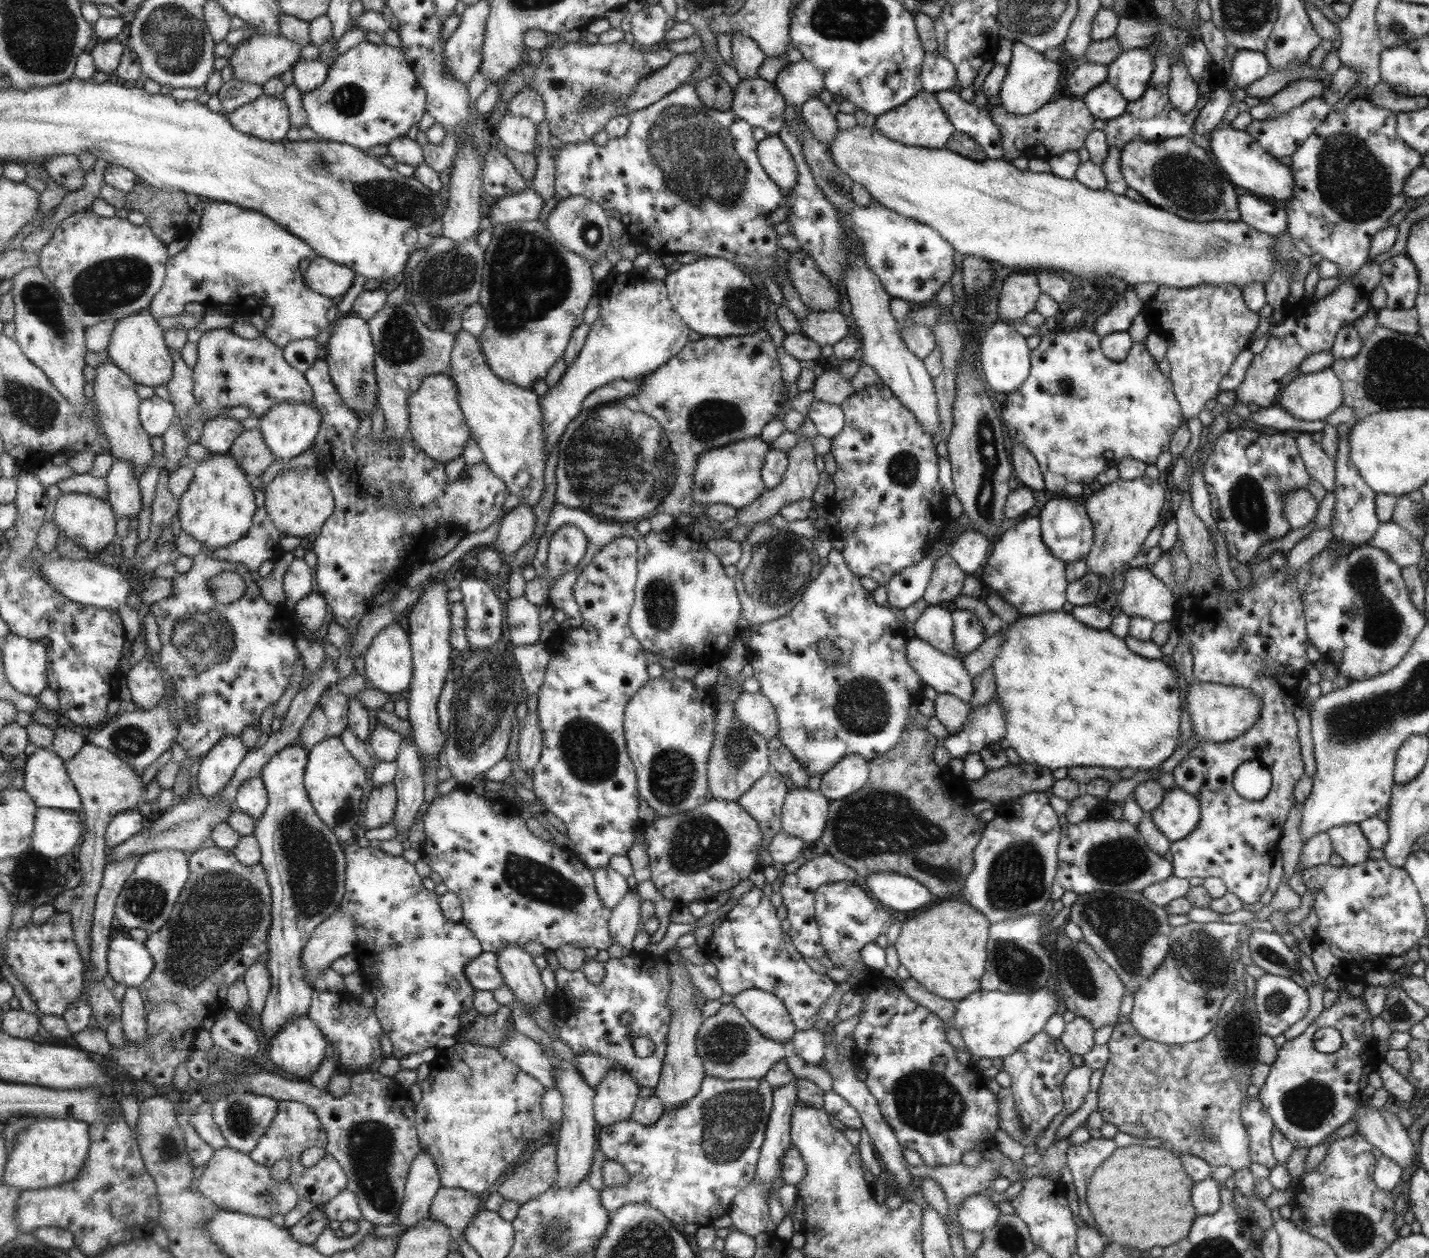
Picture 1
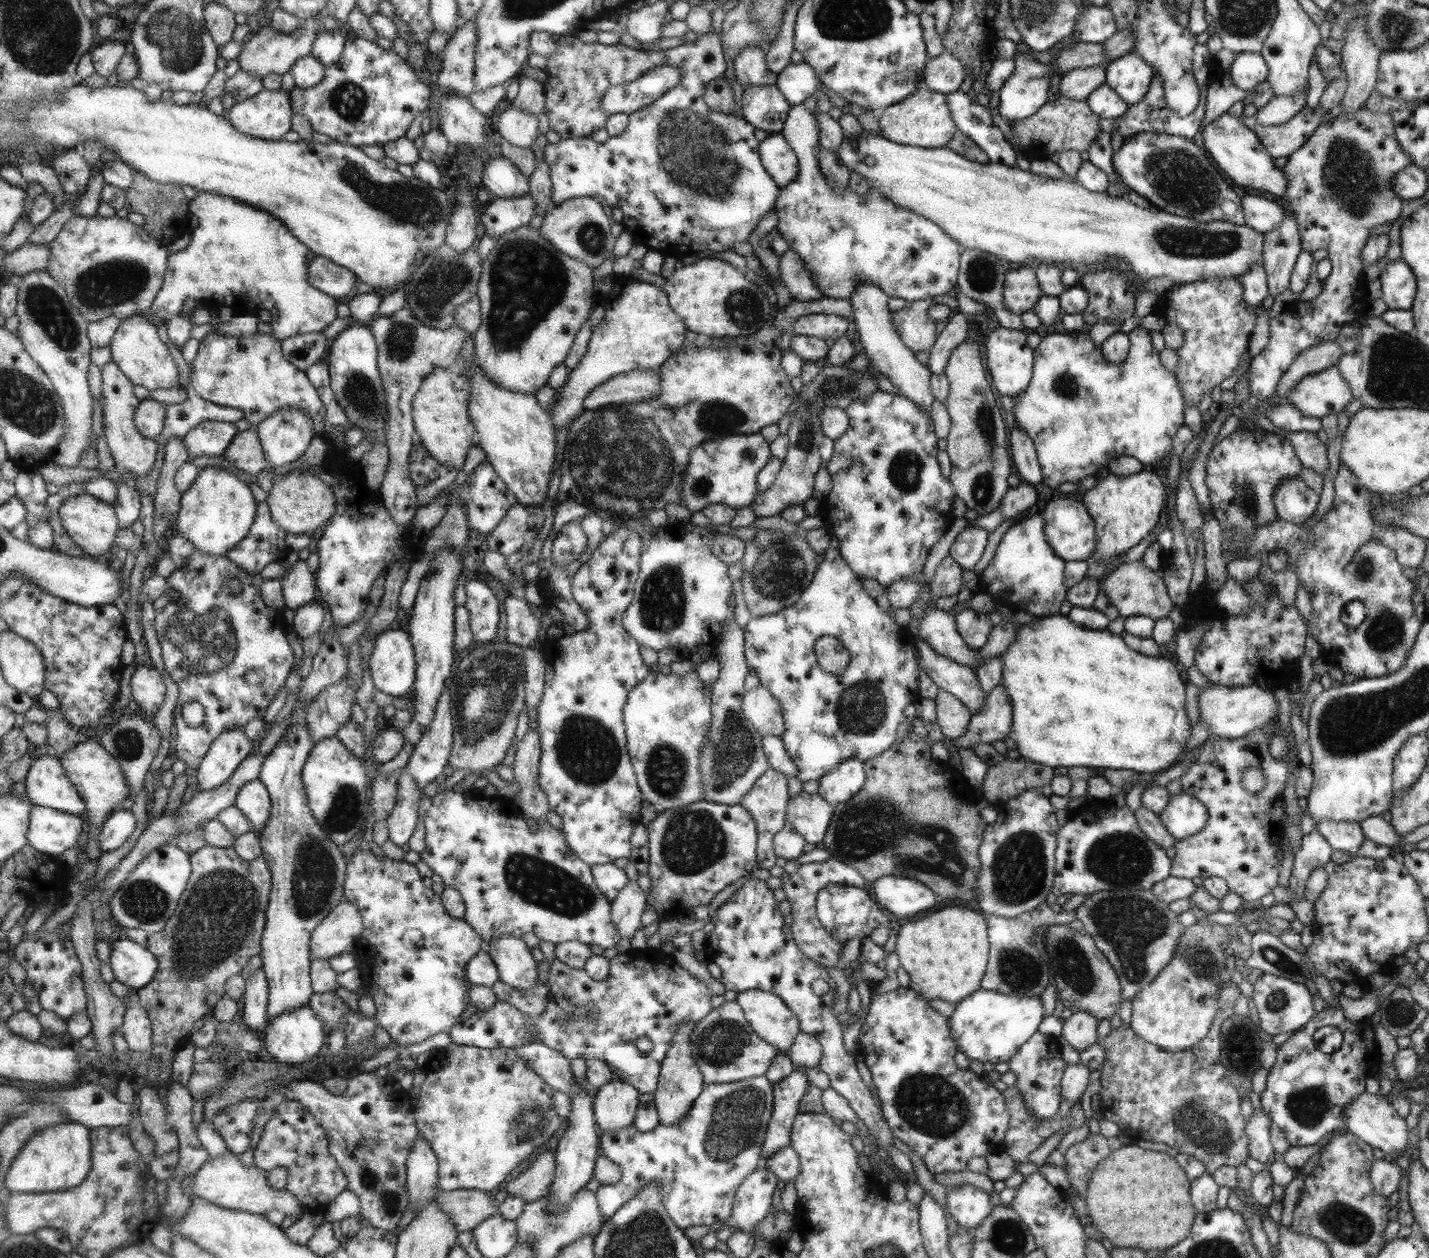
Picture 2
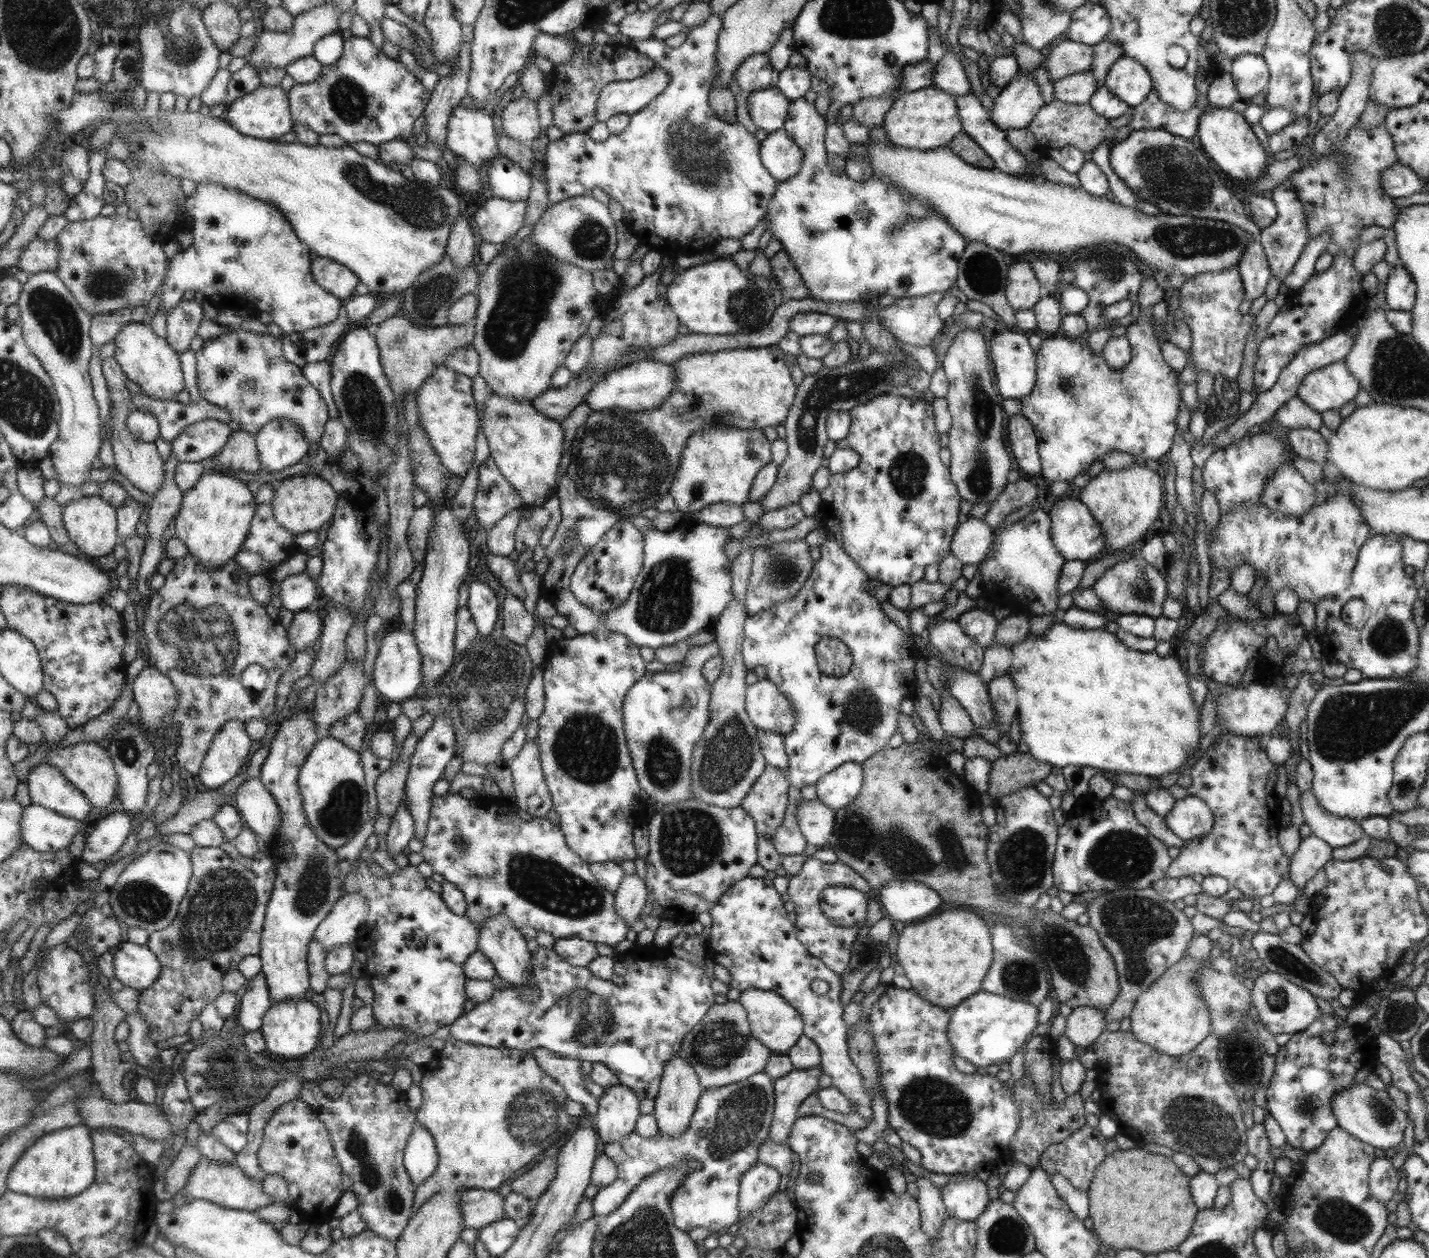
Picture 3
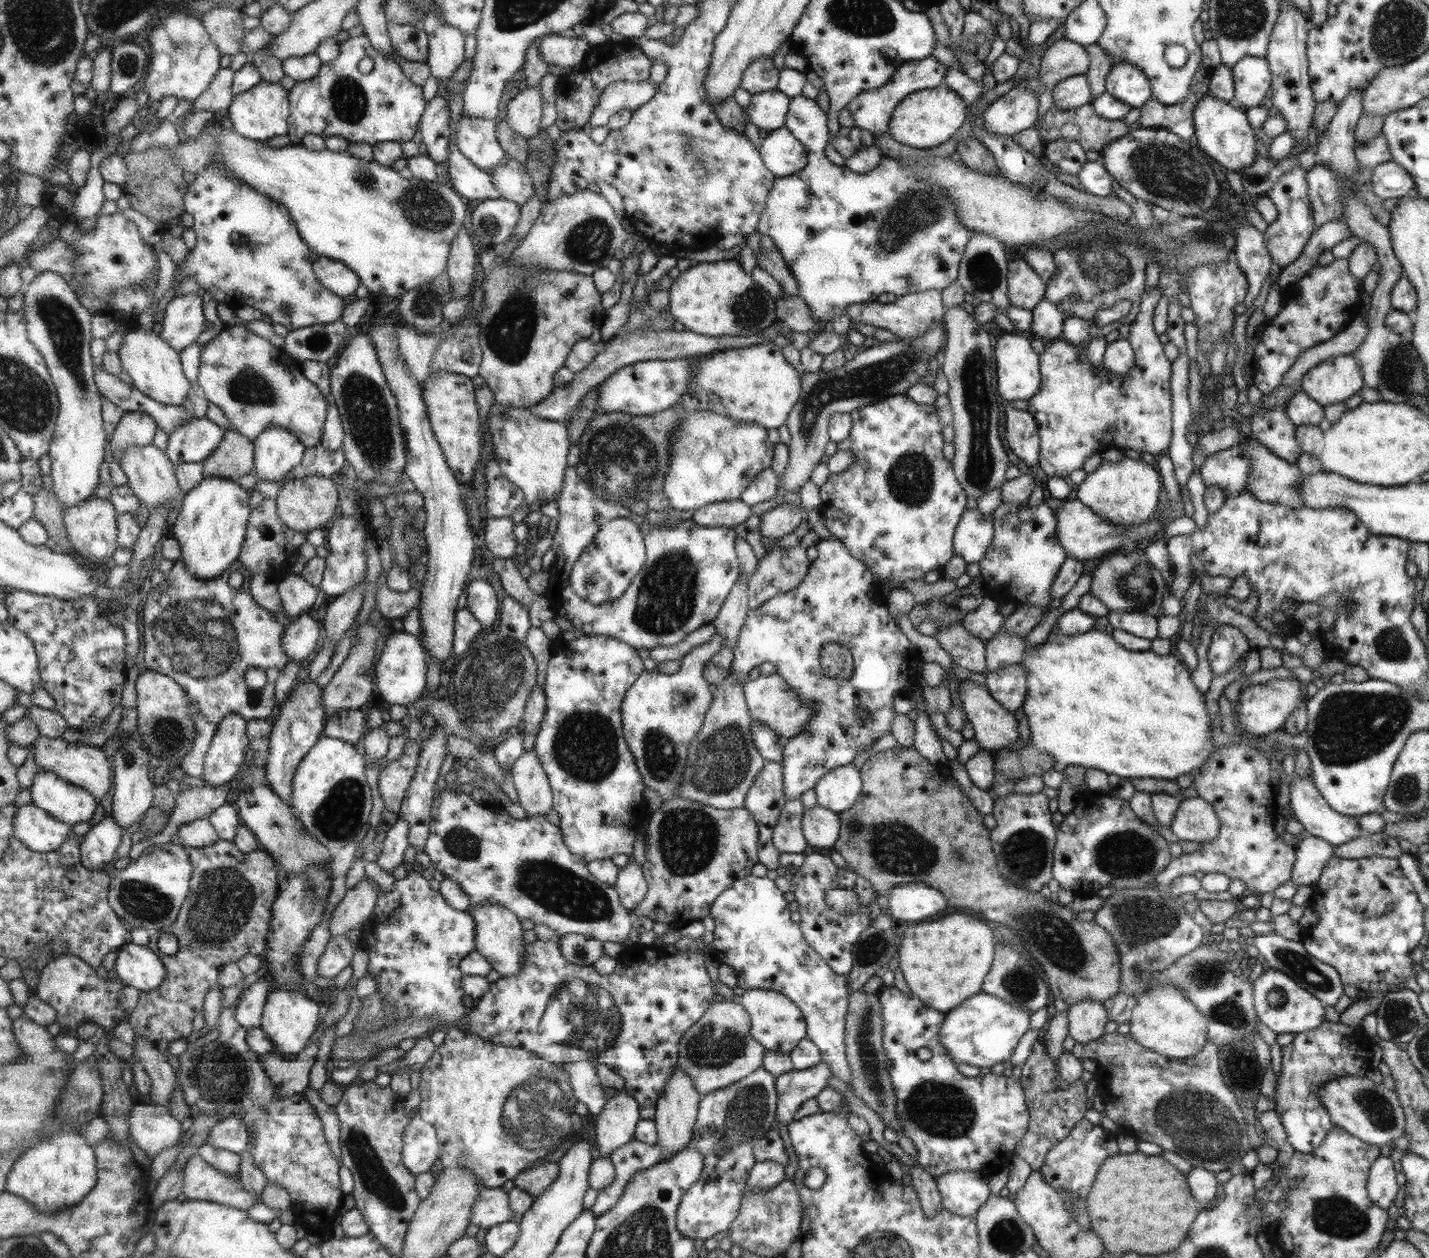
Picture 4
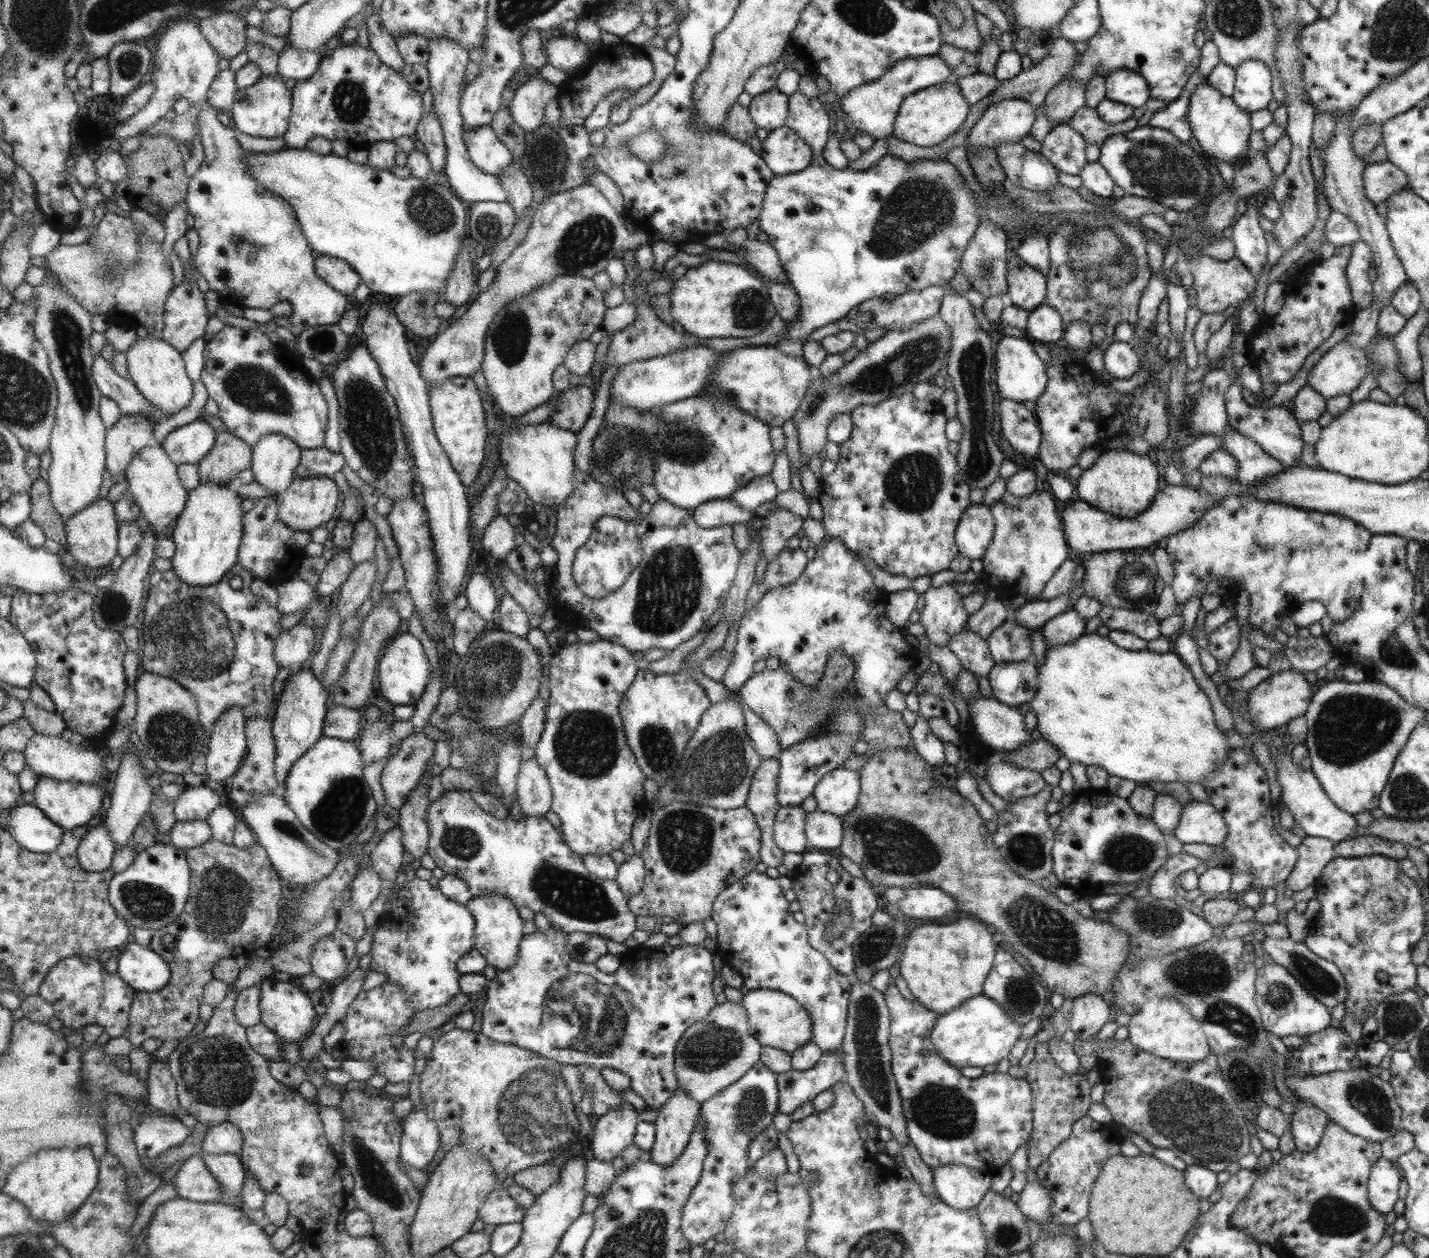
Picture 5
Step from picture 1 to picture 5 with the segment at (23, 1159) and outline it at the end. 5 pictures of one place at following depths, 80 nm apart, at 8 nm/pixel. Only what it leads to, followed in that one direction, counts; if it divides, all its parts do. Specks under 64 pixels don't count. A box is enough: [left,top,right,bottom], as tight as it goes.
[3,1148,100,1226]

